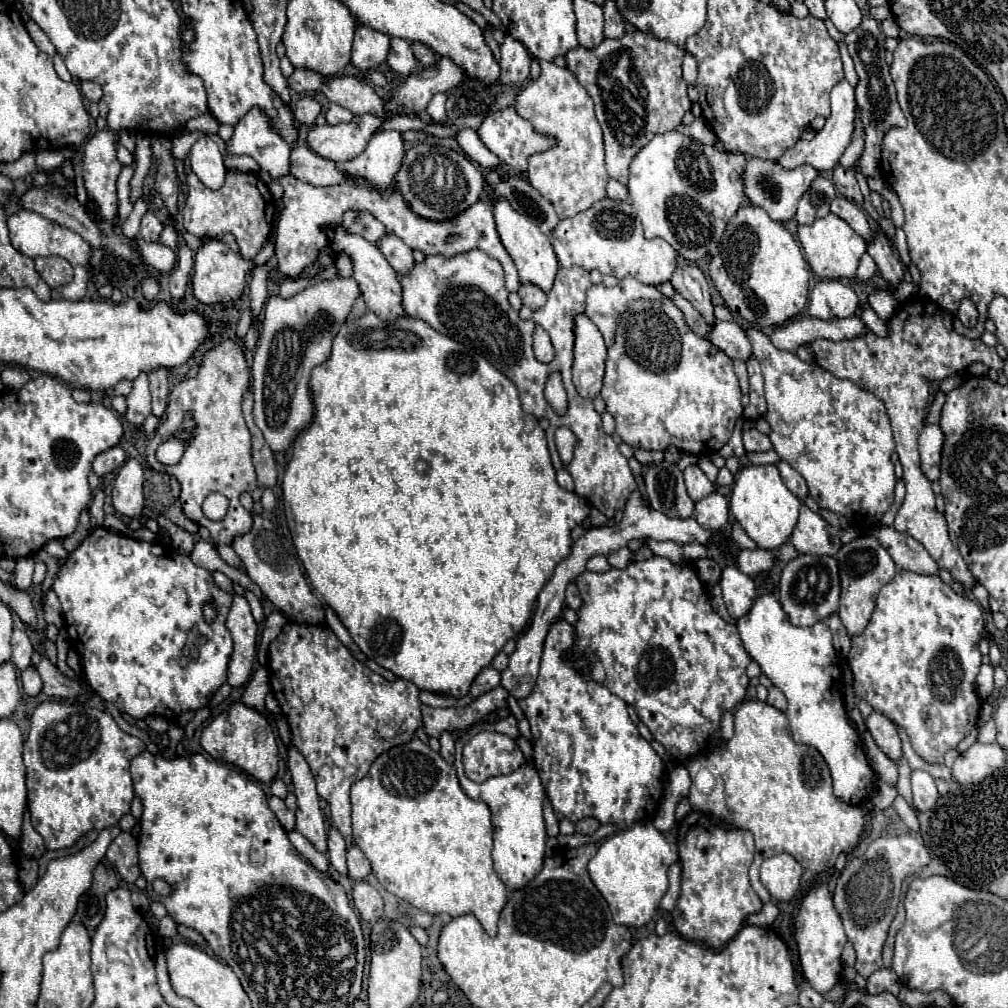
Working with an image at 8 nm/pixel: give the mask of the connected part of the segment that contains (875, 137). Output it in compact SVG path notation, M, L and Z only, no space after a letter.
M866 17L862 21L862 25L858 29L854 29L852 33L840 33L832 25L830 19L826 19L824 23L826 23L830 37L836 41L842 41L848 47L848 51L854 59L854 65L856 65L856 73L860 77L858 87L856 87L856 103L862 109L860 117L862 117L864 133L866 133L866 147L864 147L864 153L862 153L856 169L860 169L866 177L876 179L876 177L880 177L880 147L882 147L884 133L892 125L898 125L898 127L906 125L906 117L896 101L896 89L894 89L894 83L888 73L888 63L884 61L884 51L886 51L884 49L884 33L880 31L880 25L872 17Z

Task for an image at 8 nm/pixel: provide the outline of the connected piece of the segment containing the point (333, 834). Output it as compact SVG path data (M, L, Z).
M332 827L328 831L328 861L330 861L330 865L338 873L342 873L342 875L348 873L346 871L346 845L344 845L344 837L338 833L336 827Z

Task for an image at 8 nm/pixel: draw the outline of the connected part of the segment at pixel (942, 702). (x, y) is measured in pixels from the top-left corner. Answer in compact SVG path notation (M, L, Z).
M898 571L894 579L878 593L874 613L868 627L852 637L852 651L848 653L848 667L854 675L854 691L860 699L872 705L876 713L886 715L902 727L914 751L926 763L944 763L948 749L954 749L974 727L980 711L980 697L976 693L976 675L980 671L978 643L986 633L984 611L970 599L960 597L950 585L936 575L918 575Z

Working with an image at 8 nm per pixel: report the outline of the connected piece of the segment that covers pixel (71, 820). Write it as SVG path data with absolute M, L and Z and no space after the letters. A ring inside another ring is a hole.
M50 701L36 707L30 735L24 743L24 765L32 825L44 837L48 849L72 847L90 829L102 831L108 825L118 825L120 817L130 811L130 803L134 799L132 777L128 771L130 761L144 749L146 745L138 737L124 733L106 711L64 701Z

